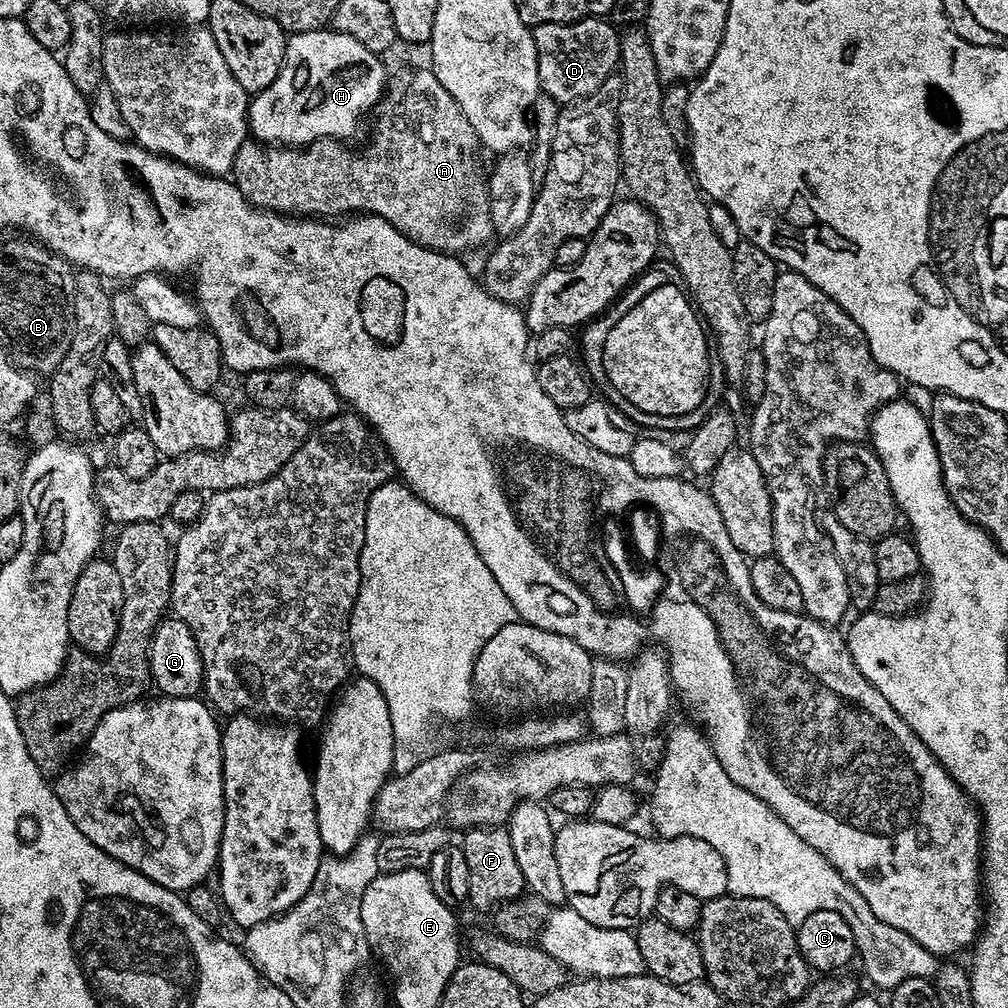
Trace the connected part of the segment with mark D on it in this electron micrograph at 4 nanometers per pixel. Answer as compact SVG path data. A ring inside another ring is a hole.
M587 16L571 24L537 24L532 28L532 37L538 58L541 93L558 100L561 105L594 94L604 79L617 71L621 33L617 25L607 19Z

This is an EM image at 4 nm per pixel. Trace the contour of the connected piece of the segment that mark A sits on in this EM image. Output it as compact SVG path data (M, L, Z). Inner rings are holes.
M431 67L424 68L404 68L401 72L396 72L387 77L386 87L383 97L374 109L376 116L376 129L372 132L372 137L368 140L368 145L361 152L351 152L347 148L347 143L341 142L336 138L325 138L323 140L313 140L307 146L265 146L260 142L245 142L238 150L238 154L232 163L231 179L242 190L242 194L247 200L255 204L258 208L267 208L270 212L279 212L281 214L299 214L304 218L344 218L349 214L371 214L380 216L390 226L397 228L406 238L410 238L414 243L422 245L424 248L433 248L435 252L445 254L461 254L467 248L476 248L479 244L484 244L488 239L493 239L494 233L491 226L491 214L488 212L489 192L486 183L486 176L480 173L480 164L476 161L476 148L478 141L470 122L462 114L458 102L438 82L438 78L432 73Z

